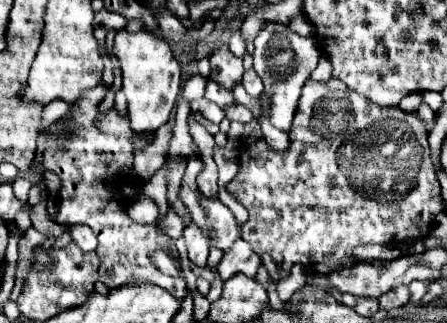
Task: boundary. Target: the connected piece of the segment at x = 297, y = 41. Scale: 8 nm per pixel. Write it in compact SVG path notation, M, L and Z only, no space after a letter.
M265 22L261 32L255 38L255 72L261 76L263 84L265 84L265 92L269 94L269 104L271 108L289 108L289 126L285 124L285 120L277 114L271 116L271 122L275 128L279 130L289 130L291 128L291 120L293 114L297 110L297 100L301 94L303 84L307 82L307 78L311 76L311 72L317 66L321 52L317 48L317 42L313 42L313 38L303 38L299 34L295 34L289 24L281 24L281 22Z

